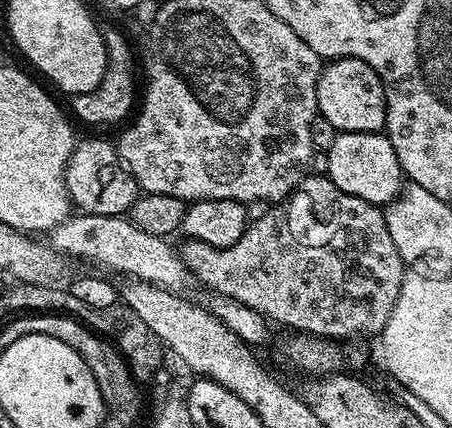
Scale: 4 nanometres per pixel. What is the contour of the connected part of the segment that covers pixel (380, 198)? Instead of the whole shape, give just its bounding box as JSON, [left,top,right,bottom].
[324,132,404,207]

